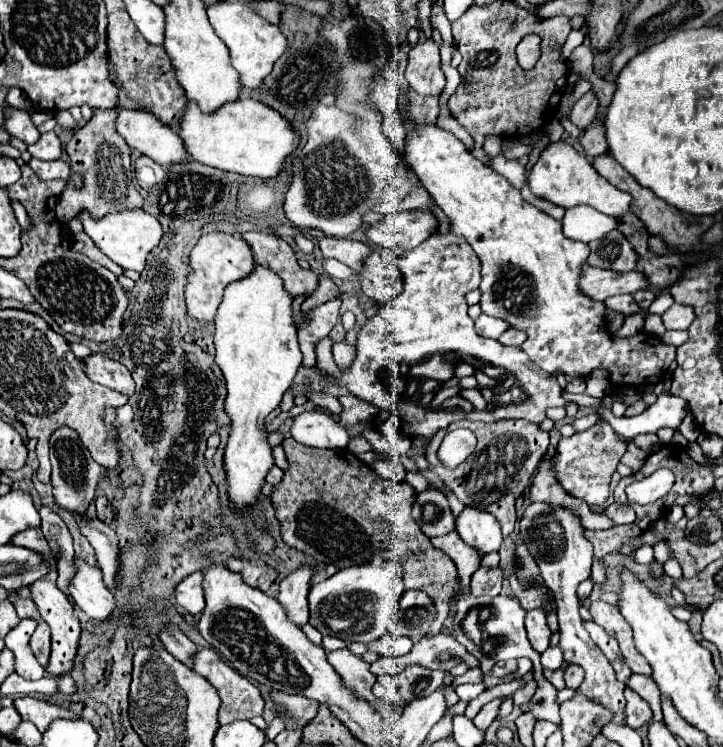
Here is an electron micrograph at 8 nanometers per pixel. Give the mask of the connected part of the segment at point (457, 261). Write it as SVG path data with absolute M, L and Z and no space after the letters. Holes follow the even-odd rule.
M436 233L430 241L424 241L418 249L398 255L398 267L404 273L404 293L398 295L391 303L382 304L372 319L364 323L358 331L356 357L348 369L342 369L338 377L328 375L330 383L346 387L352 395L376 405L382 415L396 415L400 419L402 435L408 439L420 439L428 447L436 431L446 429L452 421L464 419L462 411L432 409L424 405L424 393L416 387L408 387L408 377L398 373L398 365L416 365L432 355L456 353L460 357L474 357L478 361L496 365L512 373L524 393L520 405L508 405L492 411L474 411L478 421L500 421L500 419L526 419L530 423L540 423L546 417L548 407L566 405L562 397L562 387L554 375L538 369L520 349L504 347L494 339L480 337L474 331L474 321L468 317L466 293L478 289L480 285L480 261L466 241L454 237L452 233ZM380 310L380 311L379 311ZM400 401L400 411L398 411Z

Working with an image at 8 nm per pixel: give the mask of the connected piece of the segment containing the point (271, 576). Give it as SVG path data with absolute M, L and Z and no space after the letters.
M234 557L228 559L224 565L230 571L240 573L246 585L262 589L262 591L268 591L270 585L274 583L274 579L276 579L276 571L268 565L256 565L256 563L250 563L250 561L244 561L244 559L234 559Z

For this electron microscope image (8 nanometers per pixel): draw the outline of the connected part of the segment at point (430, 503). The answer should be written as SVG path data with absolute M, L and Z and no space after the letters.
M424 491L418 493L418 499L412 507L412 517L418 521L426 537L446 535L456 529L454 515L450 513L448 499L442 491Z

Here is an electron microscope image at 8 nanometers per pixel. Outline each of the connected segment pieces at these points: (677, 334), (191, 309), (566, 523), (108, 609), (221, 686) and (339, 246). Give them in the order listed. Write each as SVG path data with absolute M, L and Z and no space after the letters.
M667 330L664 333L664 337L662 337L662 341L664 343L670 343L670 345L674 345L674 347L678 347L678 345L682 345L689 339L689 334L687 330Z
M218 231L218 233L206 233L198 239L194 249L190 251L190 269L192 271L190 271L188 283L184 287L188 313L196 321L214 323L214 315L216 315L218 305L222 303L224 289L230 283L248 277L256 269L256 261L254 261L250 245L242 237Z
M530 503L520 519L520 533L526 537L526 545L538 567L542 569L542 579L546 587L552 589L558 607L558 621L560 621L560 649L564 651L564 659L570 663L580 665L586 671L584 683L580 685L580 693L586 693L592 701L608 705L614 709L616 717L612 723L624 723L624 687L610 665L610 661L600 653L600 649L590 641L590 635L584 629L584 621L580 617L580 601L578 601L578 585L590 577L592 567L592 543L584 537L584 527L580 523L578 513L568 507L556 507L548 503Z
M76 559L76 575L70 583L70 593L76 605L96 621L110 621L120 613L114 595L102 581L100 569L90 567L82 559Z
M202 647L194 653L194 665L192 669L196 673L200 673L202 677L206 677L218 691L220 699L222 699L222 705L220 705L220 711L218 711L218 721L220 725L228 725L232 721L238 721L238 719L252 719L256 715L262 715L264 711L264 699L258 691L258 687L254 687L246 677L242 677L240 673L236 673L232 667L228 667L220 657L218 653L212 649L212 647Z
M322 237L318 239L318 245L324 253L324 259L336 259L354 271L360 271L364 267L364 259L372 253L372 249L366 243L354 241L354 239L336 239L336 237Z

